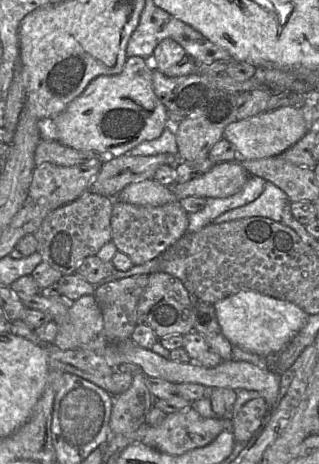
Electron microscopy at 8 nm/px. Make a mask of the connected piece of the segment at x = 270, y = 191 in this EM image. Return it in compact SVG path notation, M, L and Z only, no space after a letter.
M266 181L262 194L256 200L221 214L212 223L219 224L248 217L266 217L281 222L283 210L288 203L290 200L286 193Z

